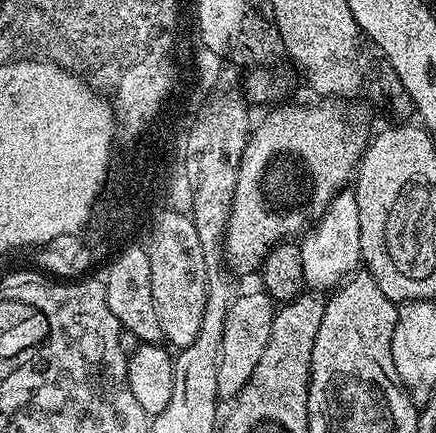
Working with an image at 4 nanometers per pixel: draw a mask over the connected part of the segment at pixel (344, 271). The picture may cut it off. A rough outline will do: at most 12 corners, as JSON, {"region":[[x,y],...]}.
{"region":[[353,191],[335,193],[299,243],[309,289],[339,287],[361,263]]}

